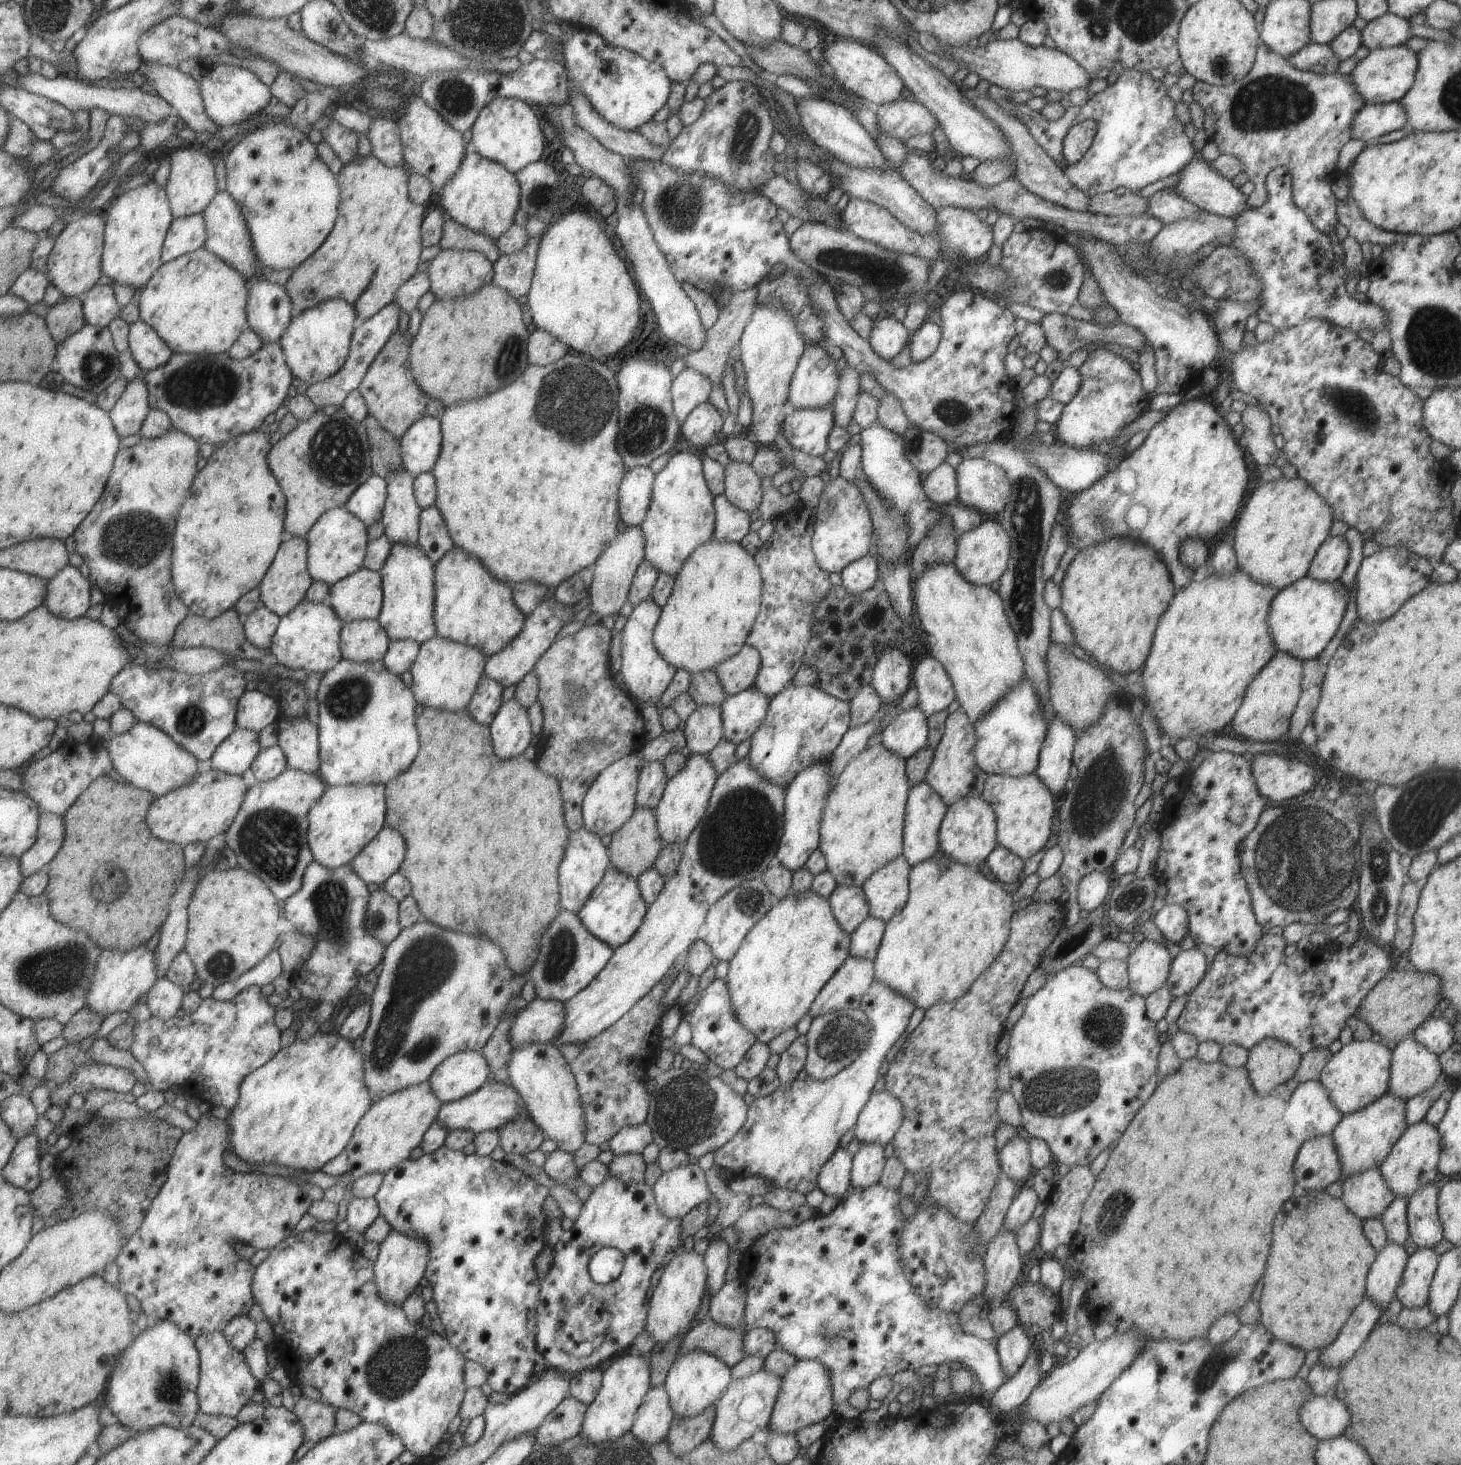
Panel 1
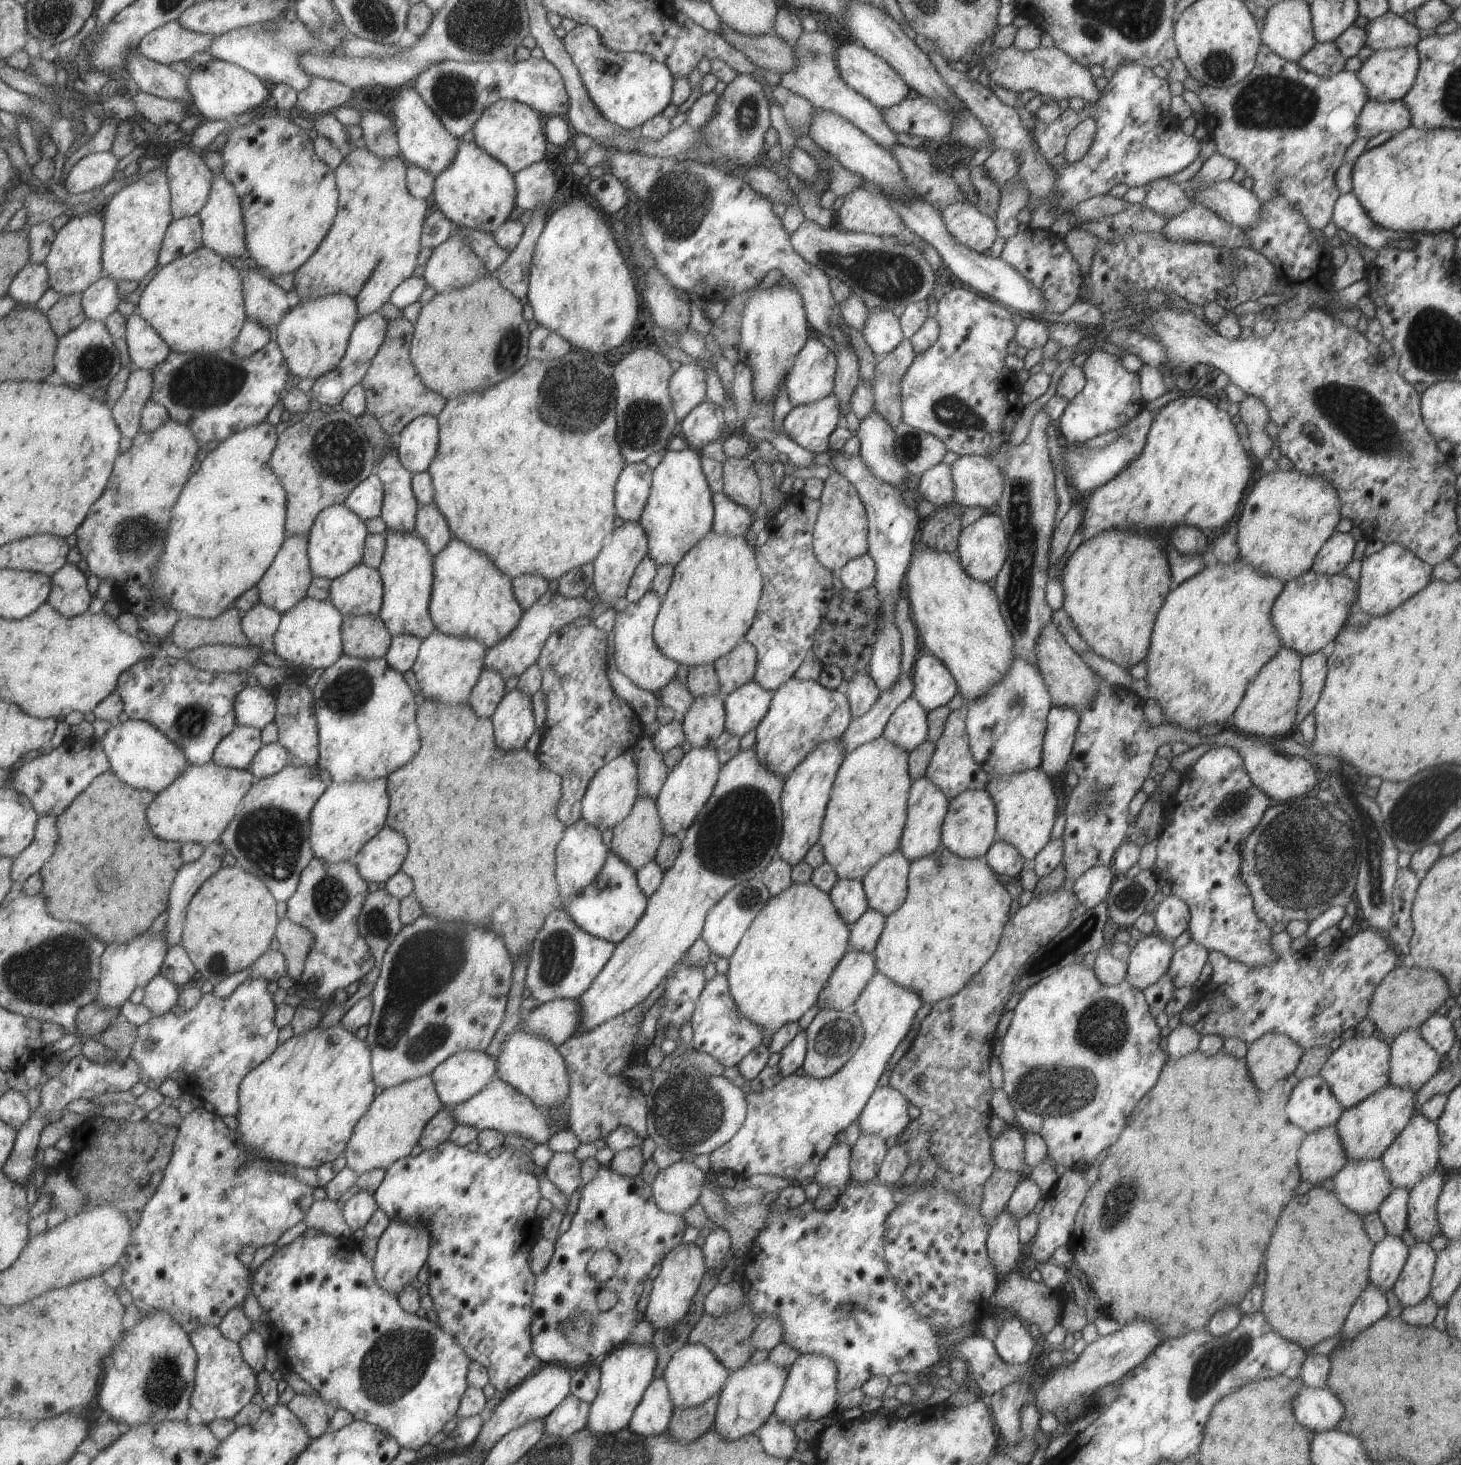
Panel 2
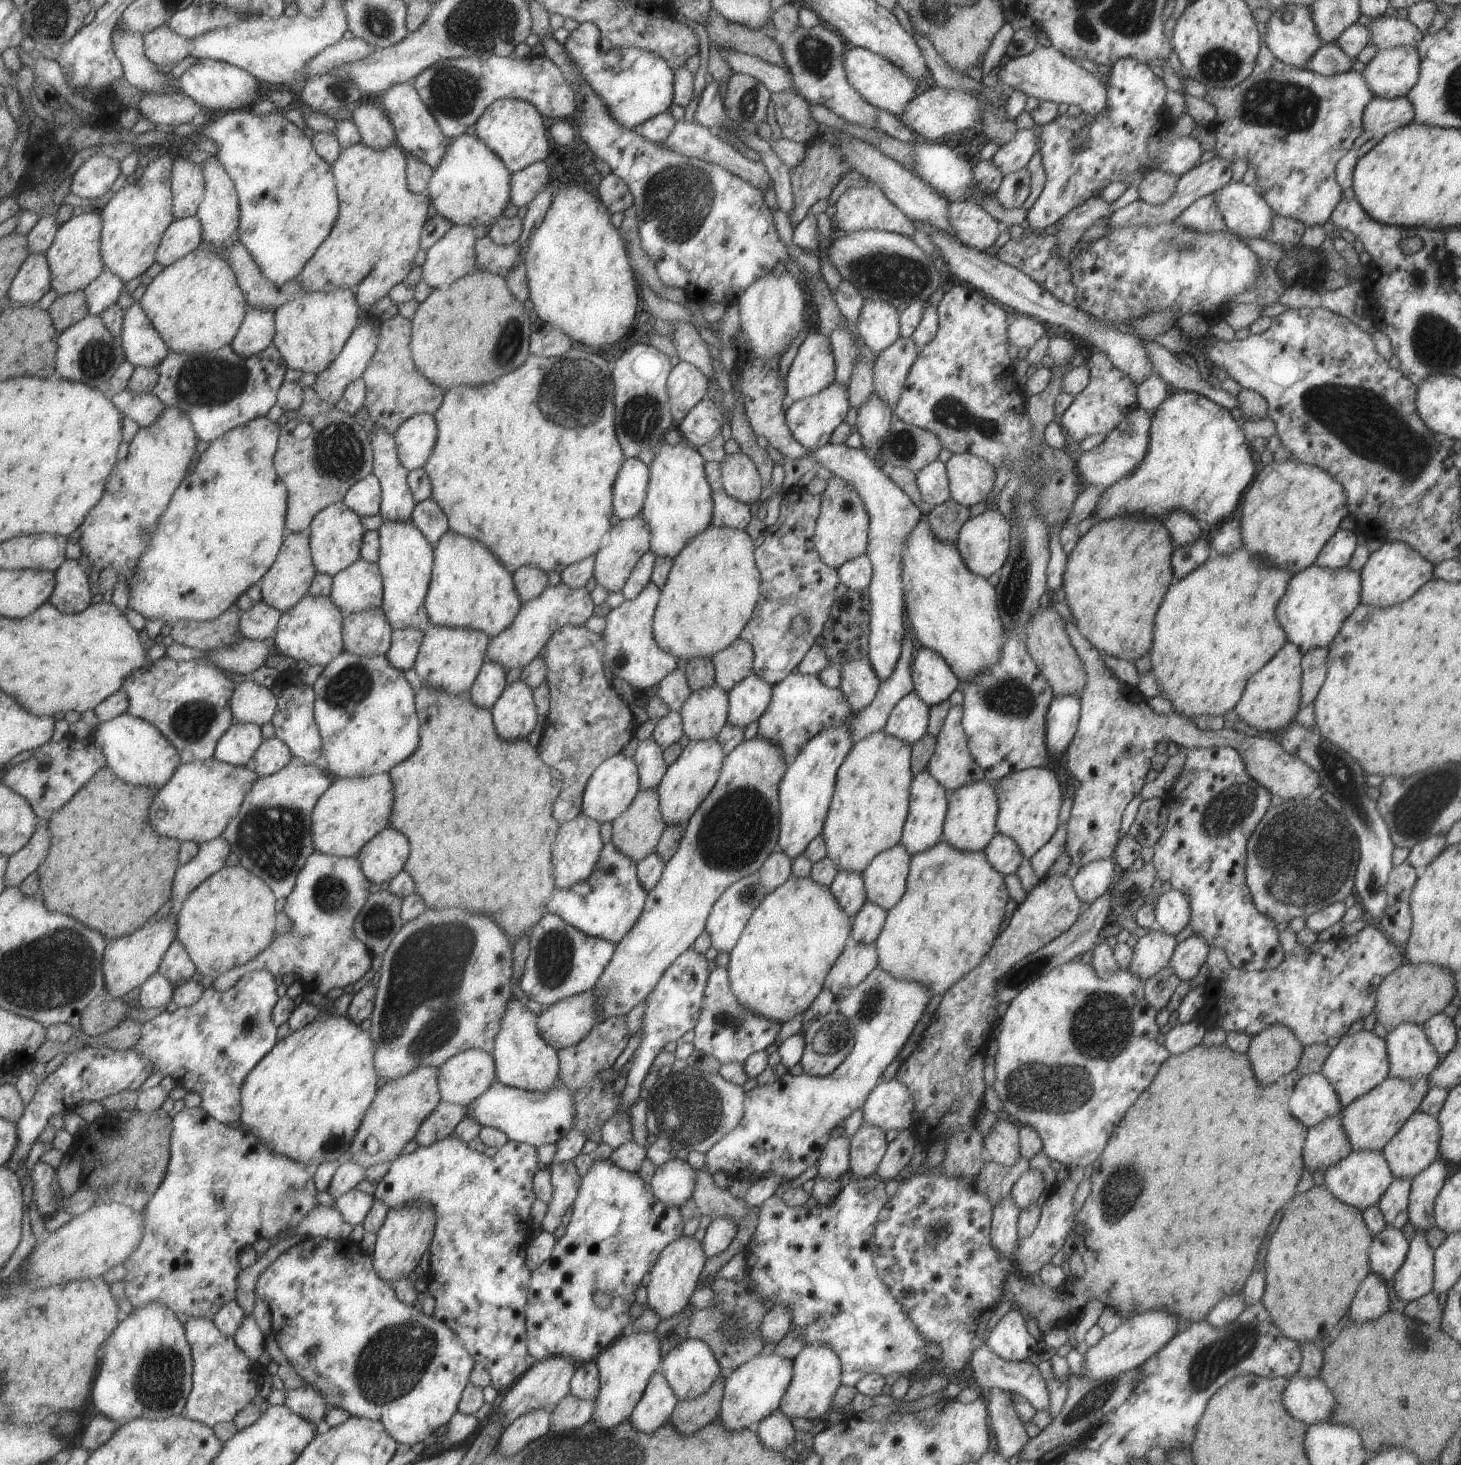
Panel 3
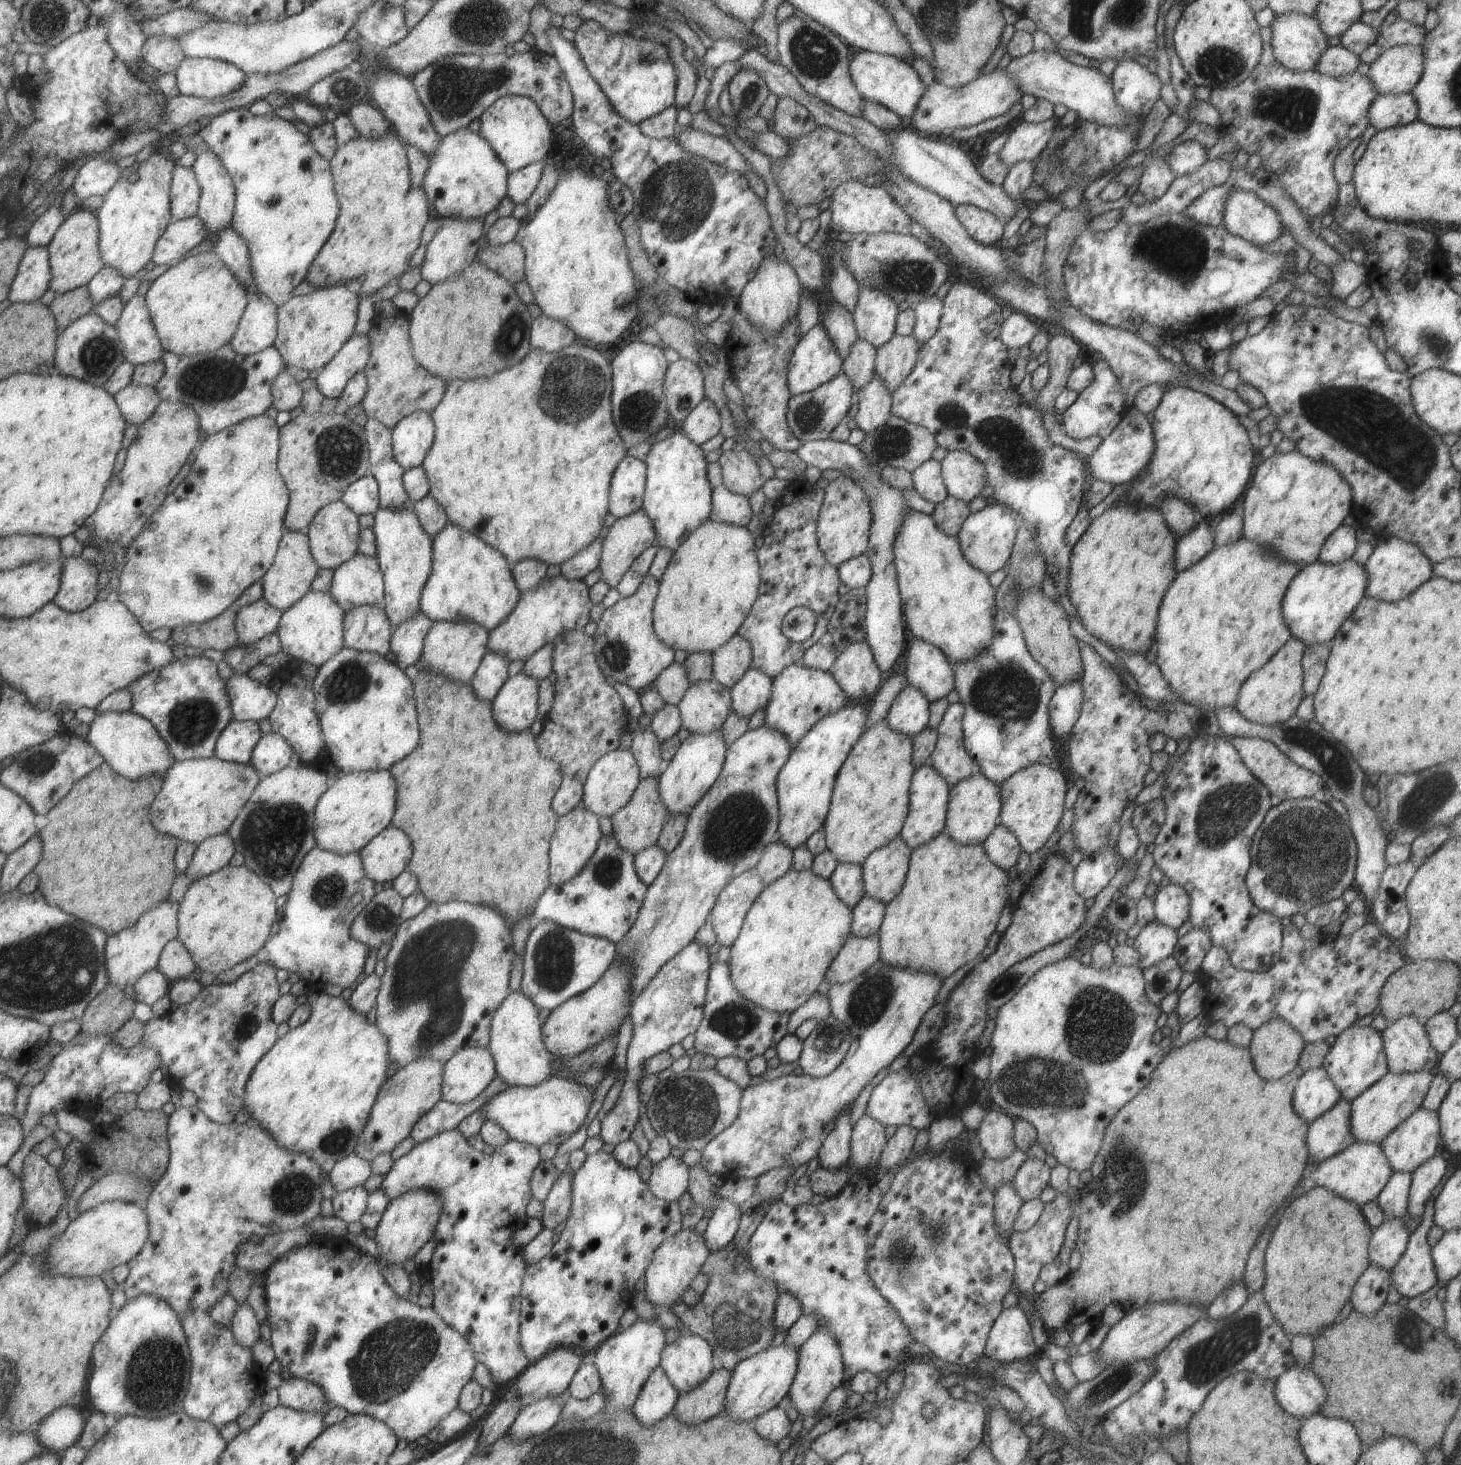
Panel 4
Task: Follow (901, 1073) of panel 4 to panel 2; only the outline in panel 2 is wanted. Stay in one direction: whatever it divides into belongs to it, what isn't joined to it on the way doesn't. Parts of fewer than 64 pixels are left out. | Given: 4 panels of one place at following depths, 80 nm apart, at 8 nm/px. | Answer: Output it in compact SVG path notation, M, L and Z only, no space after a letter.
M888 1084L874 1088L857 1120L861 1133L877 1135L885 1141L889 1136L898 1136L912 1115L914 1111L905 1097Z

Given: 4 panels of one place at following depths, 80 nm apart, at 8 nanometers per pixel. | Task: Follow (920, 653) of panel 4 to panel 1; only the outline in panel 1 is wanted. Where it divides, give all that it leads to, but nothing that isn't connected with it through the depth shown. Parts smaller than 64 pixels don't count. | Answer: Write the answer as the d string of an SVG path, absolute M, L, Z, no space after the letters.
M933 657L919 658L913 663L911 686L918 692L918 709L928 719L936 712L946 710L956 694L945 669Z

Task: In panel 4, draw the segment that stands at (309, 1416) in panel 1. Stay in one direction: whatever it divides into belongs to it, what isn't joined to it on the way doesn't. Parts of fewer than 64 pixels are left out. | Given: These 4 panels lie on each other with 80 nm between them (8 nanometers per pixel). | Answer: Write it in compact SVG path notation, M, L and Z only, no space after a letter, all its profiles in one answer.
M298 1379L281 1380L279 1388L279 1404L284 1407L303 1411L304 1413L324 1413L327 1399L323 1389L307 1380Z

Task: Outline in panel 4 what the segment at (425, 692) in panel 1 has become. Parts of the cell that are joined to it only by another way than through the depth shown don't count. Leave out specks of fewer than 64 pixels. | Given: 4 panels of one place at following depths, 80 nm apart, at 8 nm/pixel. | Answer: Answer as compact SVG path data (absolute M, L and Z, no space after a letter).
M432 622L423 639L422 652L417 666L440 674L450 681L469 684L479 666L482 656L487 651L488 630L473 622Z

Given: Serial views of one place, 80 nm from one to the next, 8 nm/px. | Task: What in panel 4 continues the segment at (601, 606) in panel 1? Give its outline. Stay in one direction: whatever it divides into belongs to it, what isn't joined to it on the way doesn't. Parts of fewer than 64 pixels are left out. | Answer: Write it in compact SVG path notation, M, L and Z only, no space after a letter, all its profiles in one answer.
M642 508L627 516L616 518L613 524L608 529L605 529L603 534L602 549L597 565L600 580L605 582L609 588L616 588L621 577L628 571L629 566L637 556L647 547L655 545L654 538L653 525Z

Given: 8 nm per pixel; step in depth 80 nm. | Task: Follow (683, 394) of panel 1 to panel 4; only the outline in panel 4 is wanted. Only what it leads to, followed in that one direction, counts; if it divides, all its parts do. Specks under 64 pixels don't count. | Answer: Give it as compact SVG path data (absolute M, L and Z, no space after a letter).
M679 358L667 365L662 387L670 422L676 426L680 426L689 411L704 398L700 368L687 359Z

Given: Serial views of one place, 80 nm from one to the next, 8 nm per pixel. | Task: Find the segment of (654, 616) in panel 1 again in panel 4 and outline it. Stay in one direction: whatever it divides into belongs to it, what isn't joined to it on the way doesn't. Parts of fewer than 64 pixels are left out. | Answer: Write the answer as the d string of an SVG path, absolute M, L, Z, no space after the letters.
M647 573L631 596L621 597L604 610L592 634L599 670L610 682L626 684L634 691L651 686L655 677L673 662L674 650L665 646L653 630L652 606L657 591L658 580Z

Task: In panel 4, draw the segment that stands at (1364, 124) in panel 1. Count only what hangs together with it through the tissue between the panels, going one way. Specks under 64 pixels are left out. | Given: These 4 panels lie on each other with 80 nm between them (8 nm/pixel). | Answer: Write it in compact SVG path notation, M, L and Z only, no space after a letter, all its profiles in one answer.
M1411 92L1378 95L1367 110L1367 120L1375 131L1408 124L1417 119L1417 102Z

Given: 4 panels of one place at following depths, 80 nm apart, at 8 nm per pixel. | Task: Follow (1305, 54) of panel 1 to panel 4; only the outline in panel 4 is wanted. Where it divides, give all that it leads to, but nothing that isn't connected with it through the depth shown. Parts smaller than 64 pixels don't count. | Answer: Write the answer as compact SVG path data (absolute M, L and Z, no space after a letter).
M1340 45L1328 46L1317 58L1315 71L1324 76L1335 78L1353 74L1357 70L1358 64L1360 64L1359 58L1353 52Z

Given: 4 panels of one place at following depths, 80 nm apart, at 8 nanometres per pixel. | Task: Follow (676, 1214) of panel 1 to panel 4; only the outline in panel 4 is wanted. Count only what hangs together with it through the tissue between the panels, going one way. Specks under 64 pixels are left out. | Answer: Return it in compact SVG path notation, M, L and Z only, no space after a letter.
M667 1155L652 1166L646 1183L658 1199L665 1202L678 1201L688 1187L688 1170L680 1158Z

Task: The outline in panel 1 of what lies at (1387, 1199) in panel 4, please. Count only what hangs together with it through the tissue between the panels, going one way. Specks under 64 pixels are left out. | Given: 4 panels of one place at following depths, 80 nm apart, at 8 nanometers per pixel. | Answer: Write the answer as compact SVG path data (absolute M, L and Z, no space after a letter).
M1397 1197L1381 1213L1380 1221L1386 1230L1386 1242L1396 1245L1405 1244L1408 1237L1408 1224L1406 1219L1407 1201L1404 1197Z

